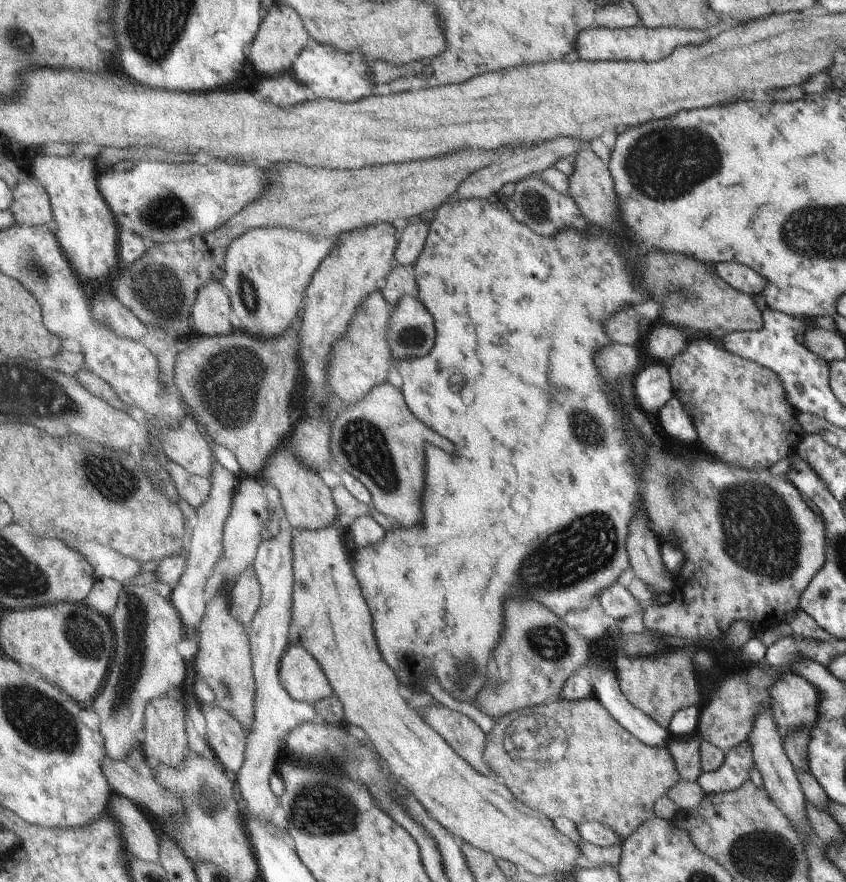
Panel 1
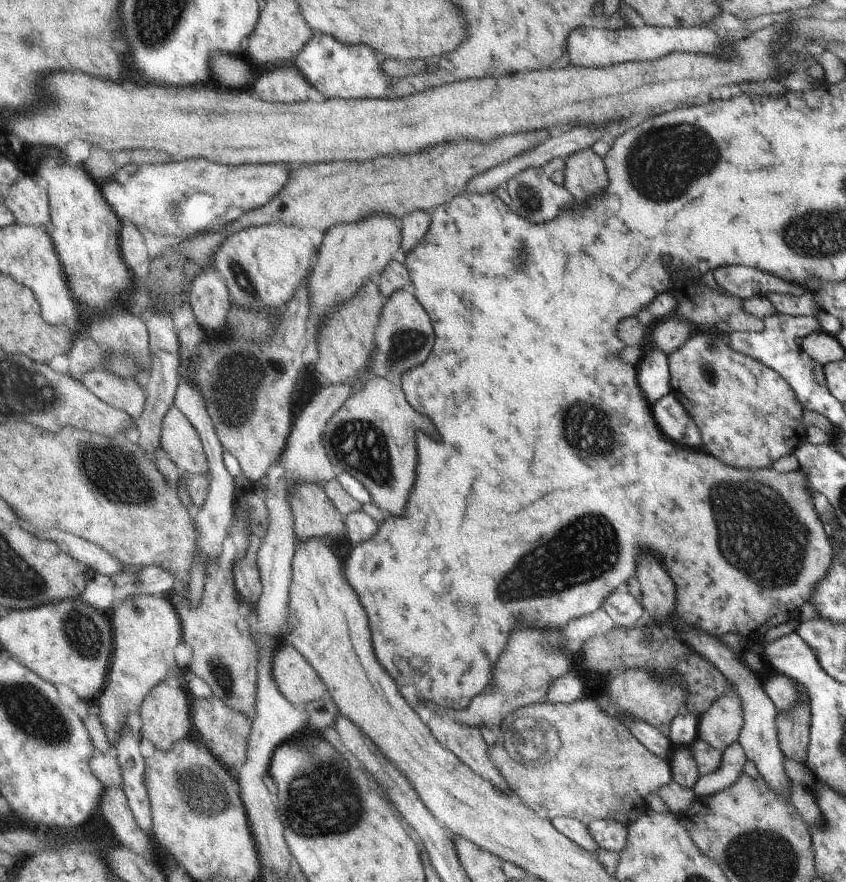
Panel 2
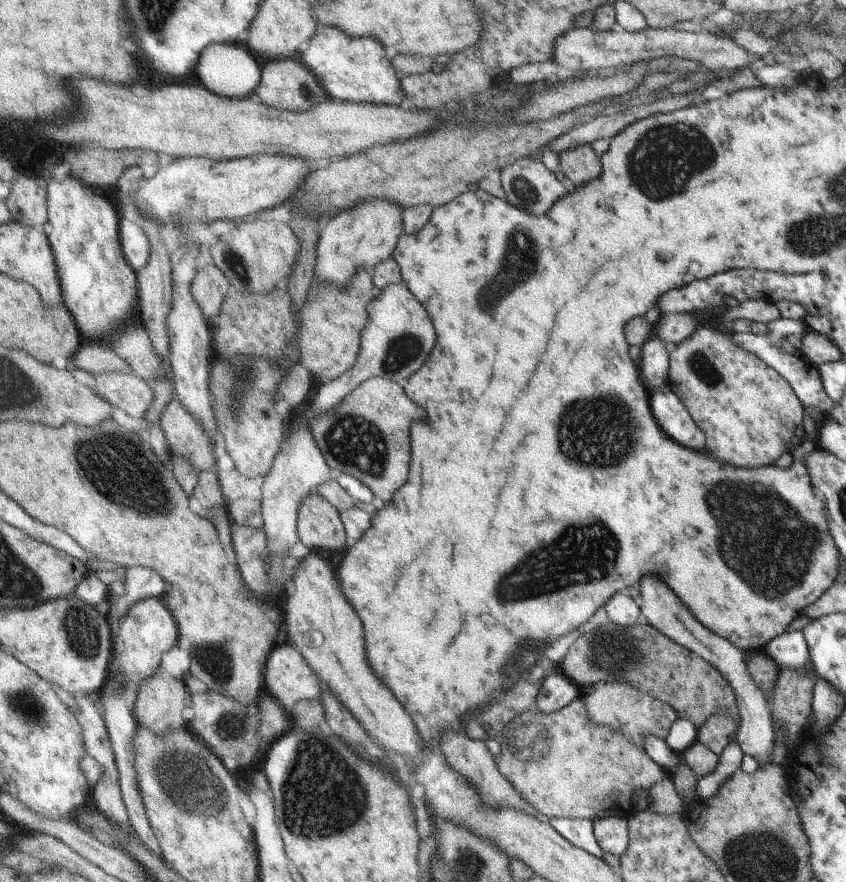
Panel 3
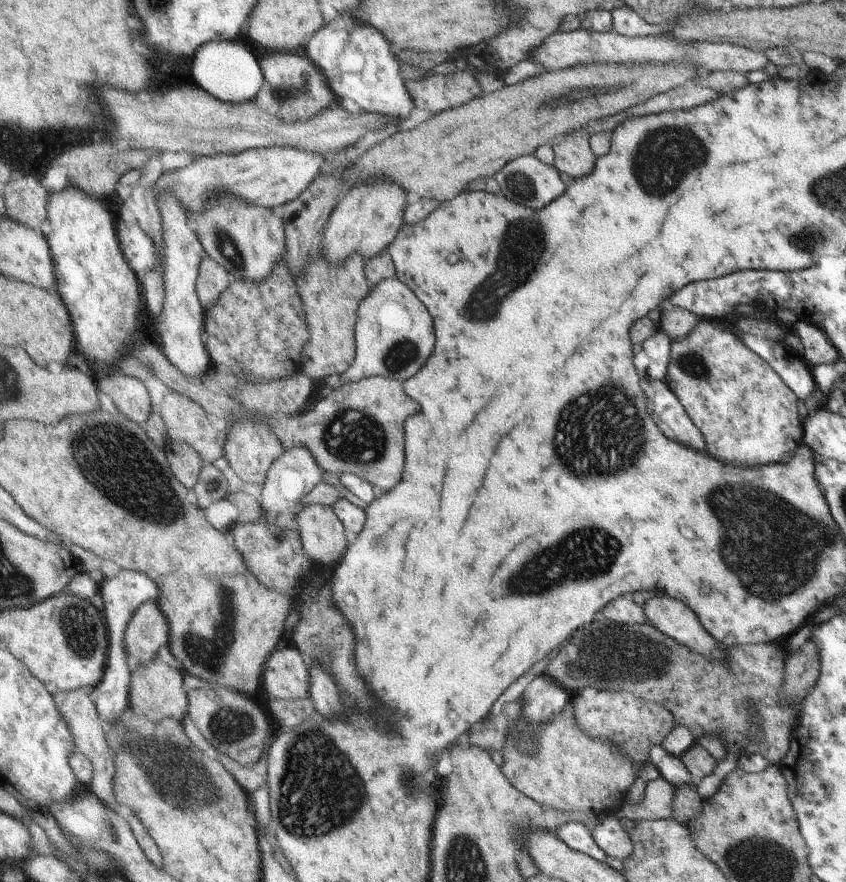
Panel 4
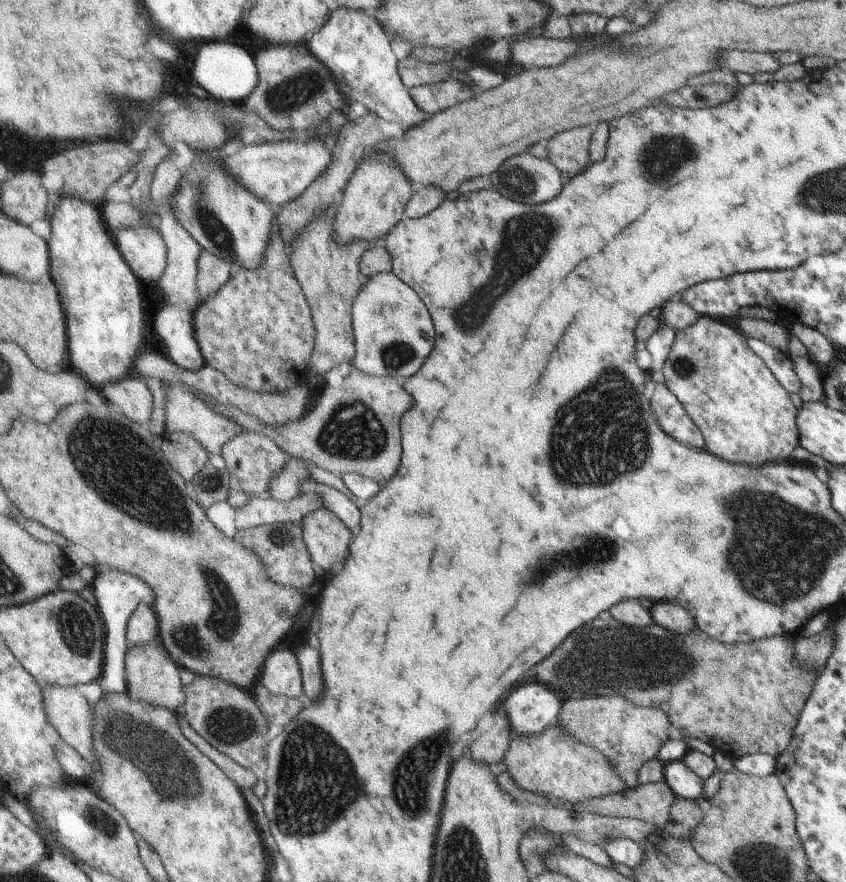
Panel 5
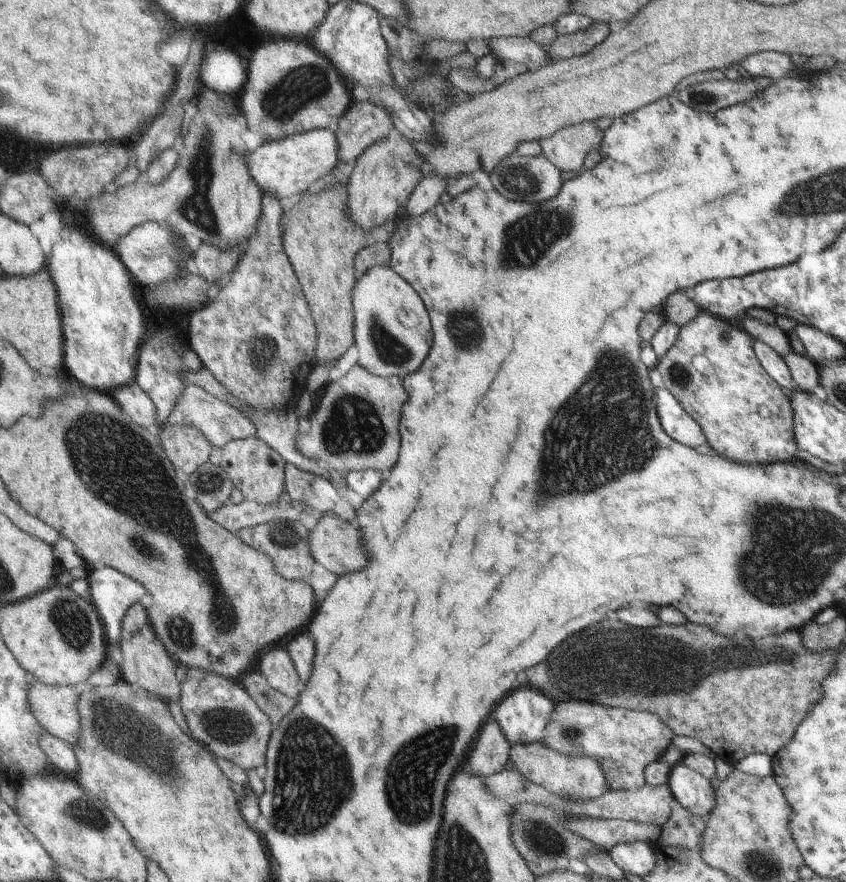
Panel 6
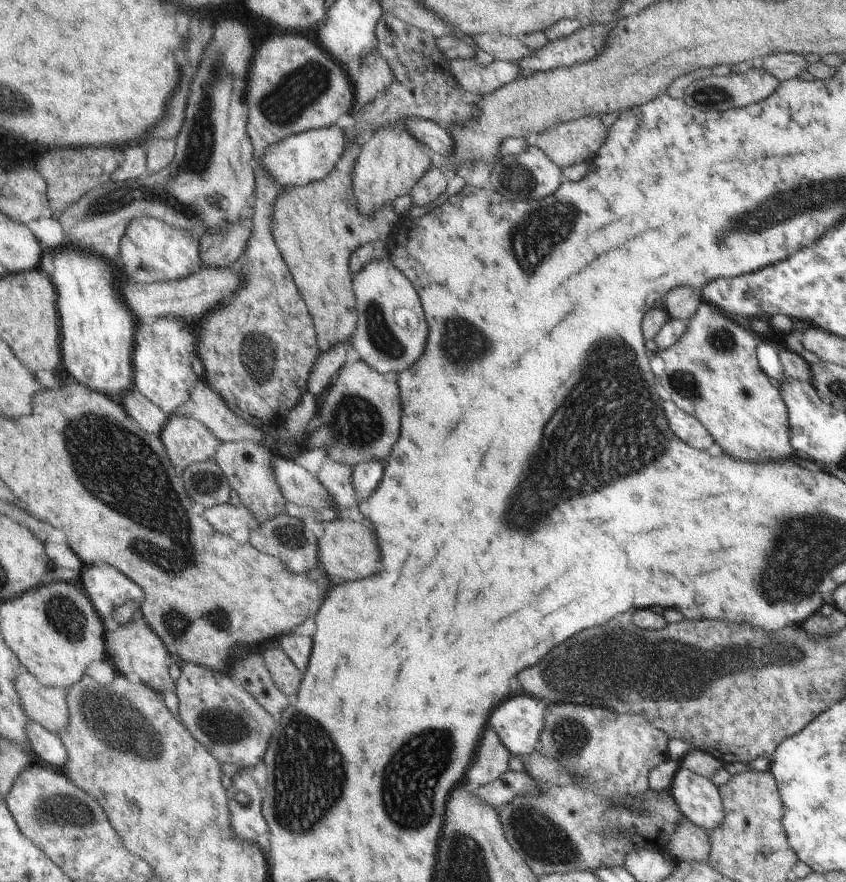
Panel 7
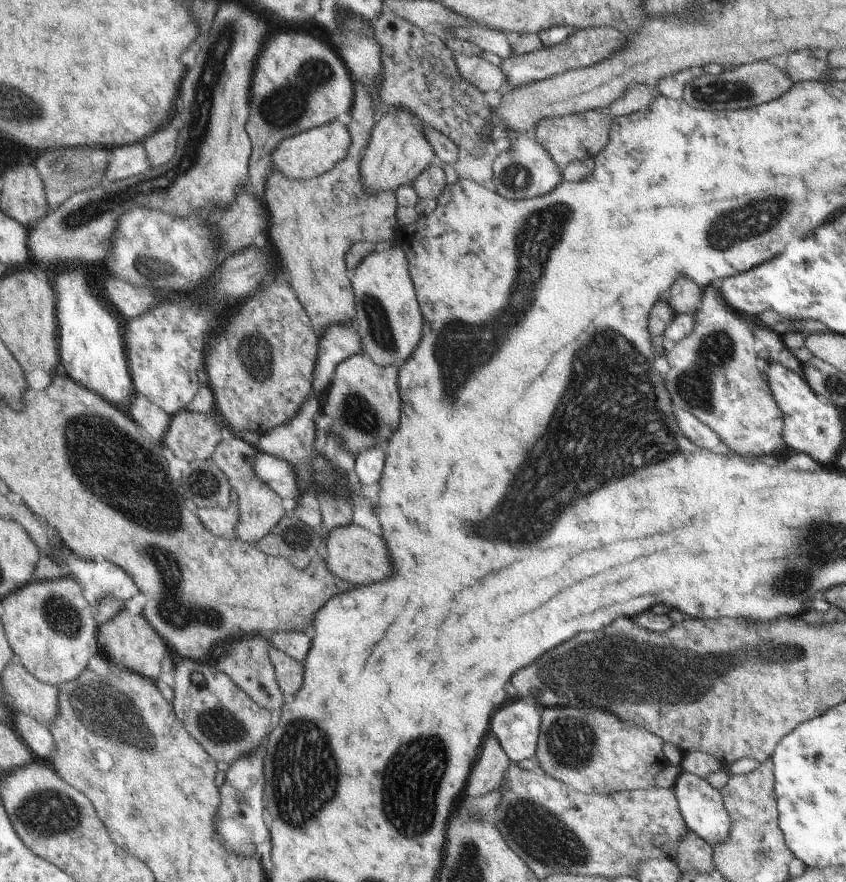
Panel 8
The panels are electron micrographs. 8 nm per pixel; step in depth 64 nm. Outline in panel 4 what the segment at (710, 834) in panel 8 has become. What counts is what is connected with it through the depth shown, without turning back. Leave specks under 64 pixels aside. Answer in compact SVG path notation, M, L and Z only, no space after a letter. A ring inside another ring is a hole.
M662 744L650 748L650 758L648 760L654 763L662 777L677 787L694 787L695 784L692 774L688 772L686 765L680 756L668 754Z

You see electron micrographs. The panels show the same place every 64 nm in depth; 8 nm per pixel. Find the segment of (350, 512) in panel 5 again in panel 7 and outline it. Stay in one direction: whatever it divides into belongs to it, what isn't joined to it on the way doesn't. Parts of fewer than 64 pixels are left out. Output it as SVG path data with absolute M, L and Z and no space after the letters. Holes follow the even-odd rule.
M277 455L273 460L273 469L288 502L294 502L304 510L302 521L322 539L325 522L330 521L338 512L337 503L319 477L315 477L298 460ZM321 512L321 521L315 521L315 515Z

